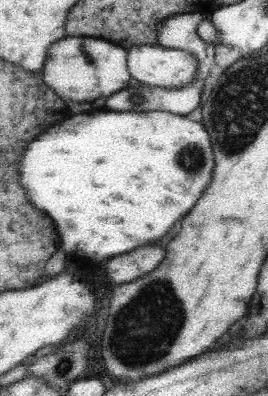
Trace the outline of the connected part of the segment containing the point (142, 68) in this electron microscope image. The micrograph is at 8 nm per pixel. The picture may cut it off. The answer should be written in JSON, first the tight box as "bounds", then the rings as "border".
{"bounds":[127,44,198,88],"border":[[[159,44],[153,46],[132,45],[127,51],[128,70],[135,77],[136,82],[157,86],[159,88],[183,88],[196,80],[198,60],[187,51],[170,49]]]}

